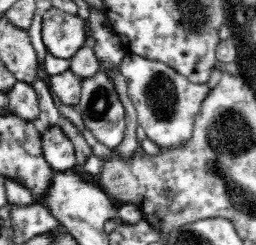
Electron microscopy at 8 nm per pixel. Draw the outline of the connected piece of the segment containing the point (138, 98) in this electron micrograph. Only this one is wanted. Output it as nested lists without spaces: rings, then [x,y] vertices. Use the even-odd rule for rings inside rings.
[[[127,51],[118,67],[127,80],[129,96],[135,104],[138,124],[146,136],[158,145],[175,145],[185,141],[194,125],[200,105],[209,94],[206,84],[190,83],[185,76],[161,62],[145,59]]]

